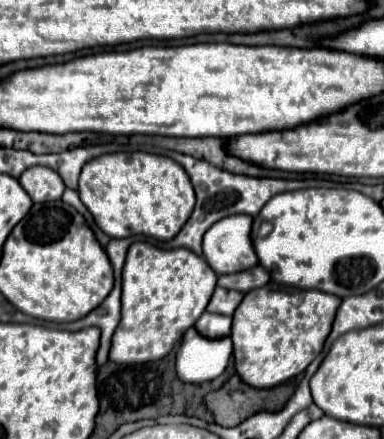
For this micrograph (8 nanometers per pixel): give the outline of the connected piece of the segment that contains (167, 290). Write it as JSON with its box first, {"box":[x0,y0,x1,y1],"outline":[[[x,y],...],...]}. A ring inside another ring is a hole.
{"box":[110,241,218,363],"outline":[[[146,241],[132,243],[122,273],[122,321],[112,337],[110,359],[114,363],[142,363],[166,357],[182,339],[184,331],[190,329],[206,311],[216,281],[218,275],[210,269],[204,257],[190,253],[190,249],[158,249]]]}

